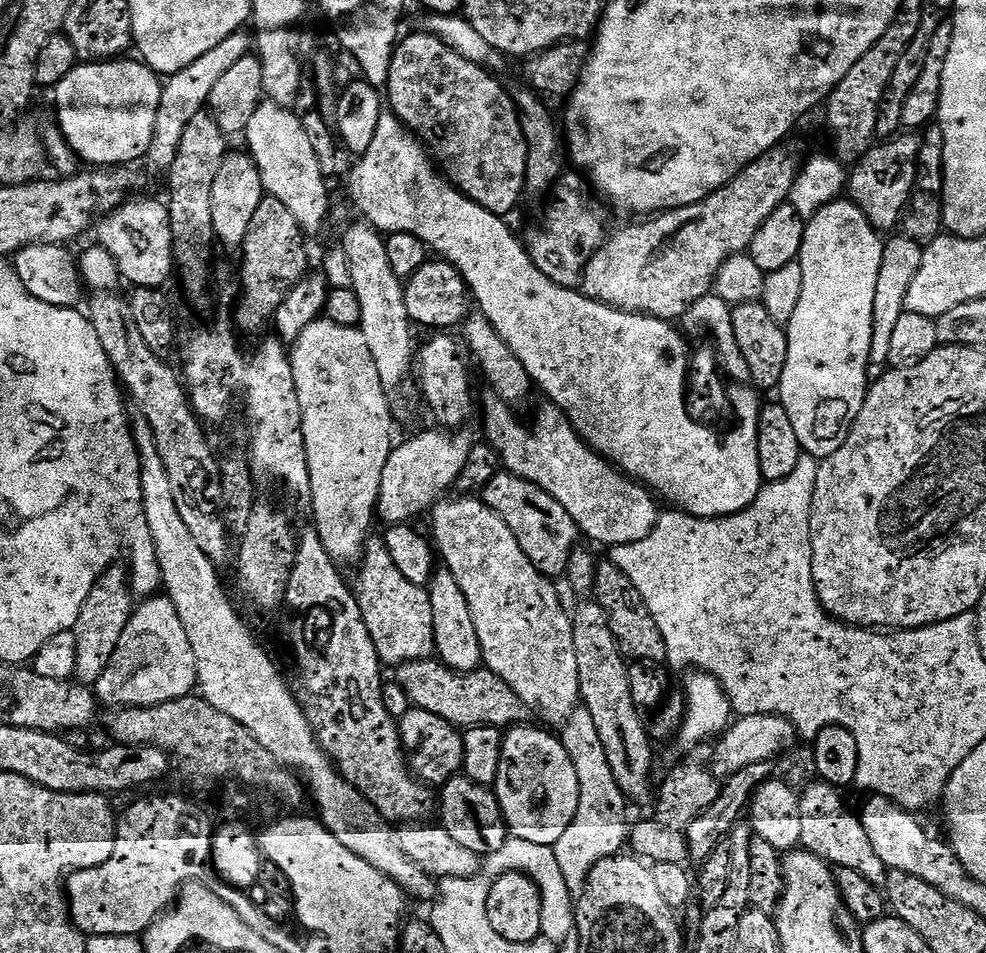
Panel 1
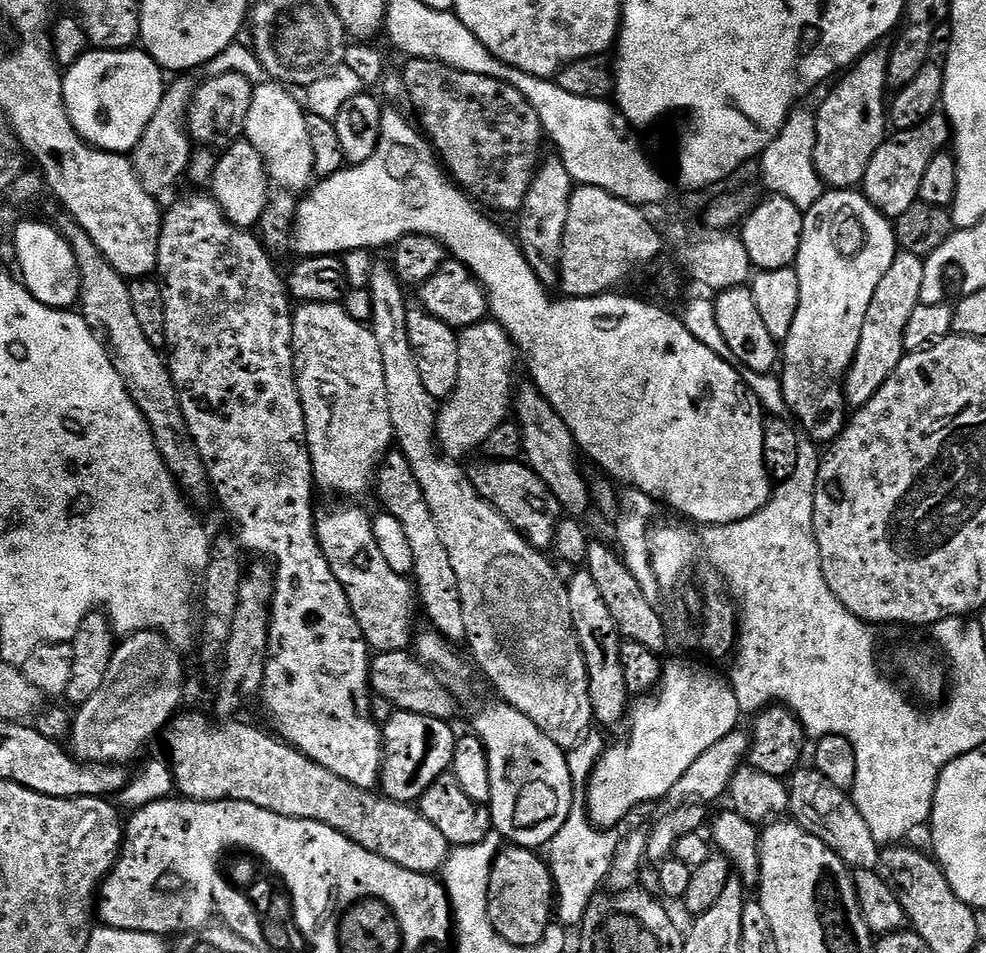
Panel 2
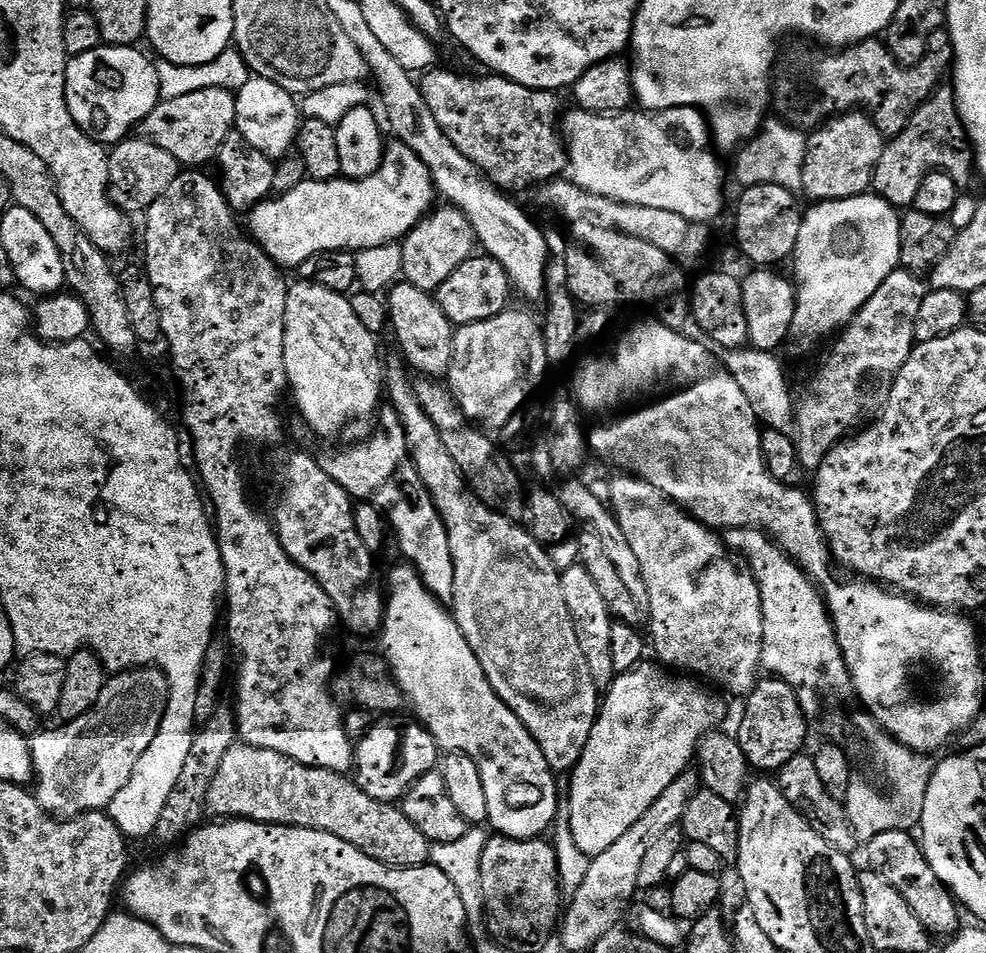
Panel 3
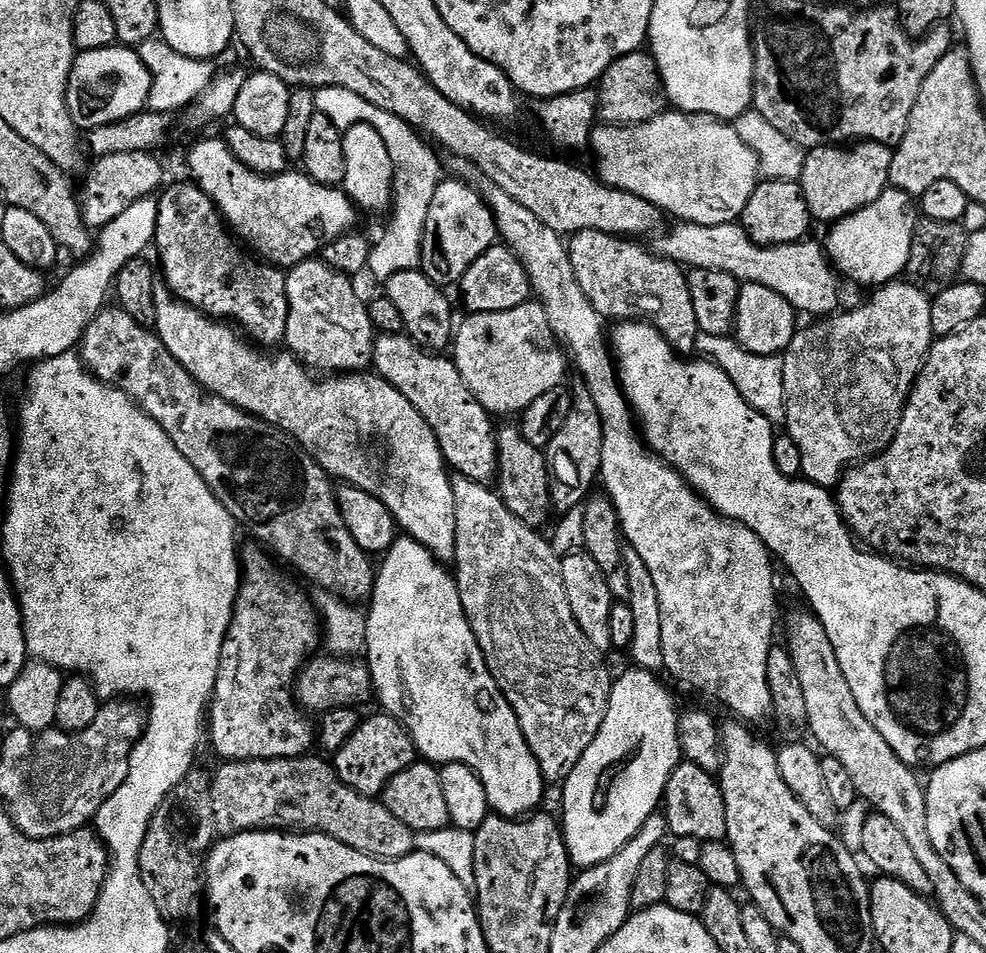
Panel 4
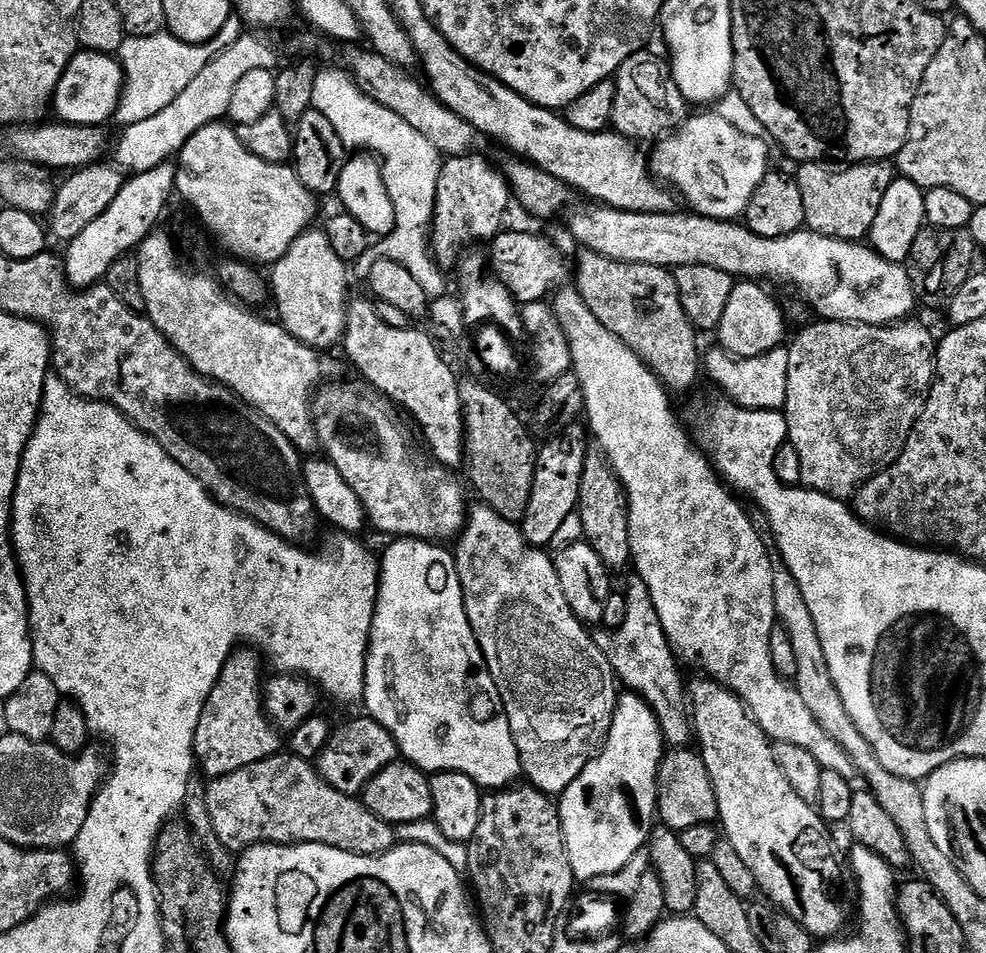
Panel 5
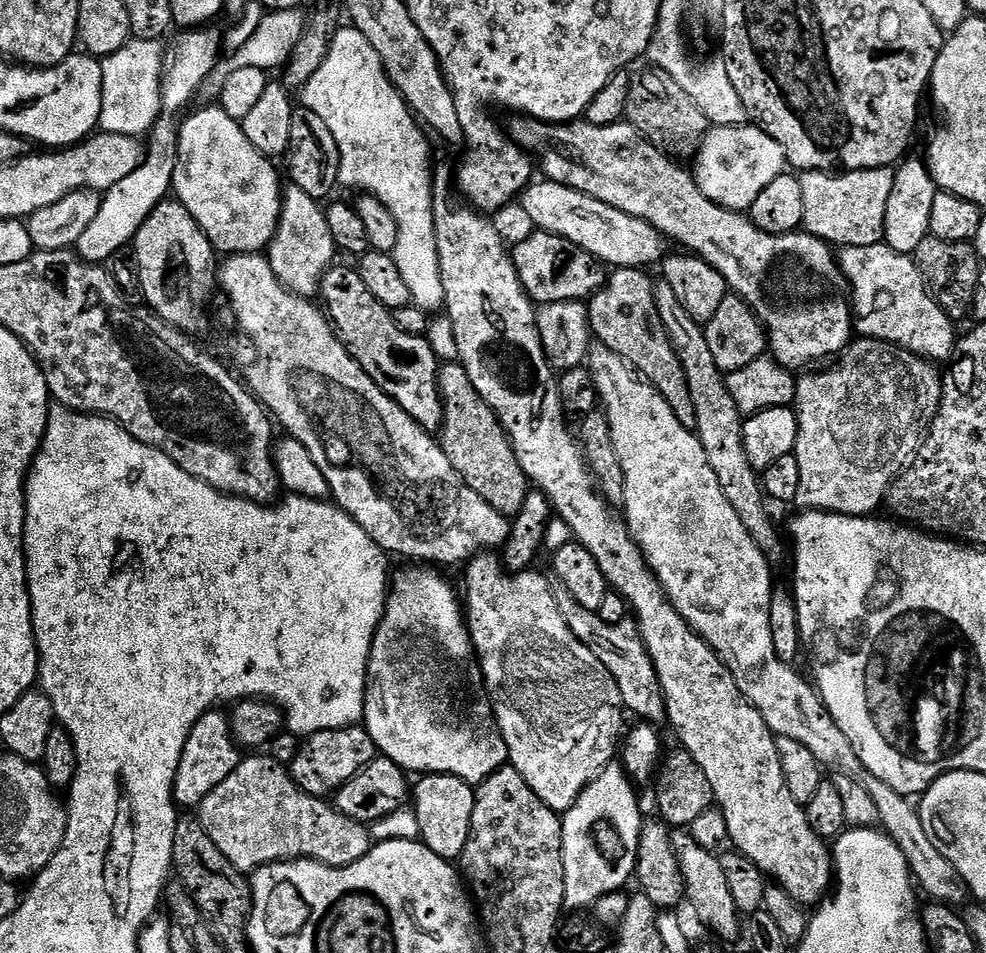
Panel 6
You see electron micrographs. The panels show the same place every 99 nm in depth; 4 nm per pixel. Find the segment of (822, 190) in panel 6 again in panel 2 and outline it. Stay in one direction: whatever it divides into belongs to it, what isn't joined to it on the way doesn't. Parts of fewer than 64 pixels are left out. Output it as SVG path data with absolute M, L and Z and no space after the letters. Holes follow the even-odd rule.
M888 46L872 48L831 85L832 93L821 102L820 109L815 109L817 141L814 144L813 164L829 189L859 189L864 182L866 166L870 166L870 158L874 158L874 154L878 154L878 146L882 146L889 135L890 108L886 103L886 96L884 100L884 91L889 91L890 88L888 67L891 53L892 49Z

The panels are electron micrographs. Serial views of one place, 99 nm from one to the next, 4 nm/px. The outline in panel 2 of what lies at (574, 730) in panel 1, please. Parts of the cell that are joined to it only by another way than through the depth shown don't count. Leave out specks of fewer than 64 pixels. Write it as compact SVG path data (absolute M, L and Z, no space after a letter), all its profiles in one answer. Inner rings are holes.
M596 730L589 731L575 747L569 749L566 754L567 766L570 770L572 784L572 802L570 814L567 820L562 824L561 830L554 836L550 844L546 848L546 859L549 868L552 871L552 882L556 888L556 918L566 926L579 927L585 918L586 910L589 908L590 902L598 894L599 888L604 880L611 875L613 866L613 858L616 856L617 846L619 844L619 835L609 829L600 829L588 817L588 782L592 776L596 764L600 761L601 754L608 746L607 741L596 733Z

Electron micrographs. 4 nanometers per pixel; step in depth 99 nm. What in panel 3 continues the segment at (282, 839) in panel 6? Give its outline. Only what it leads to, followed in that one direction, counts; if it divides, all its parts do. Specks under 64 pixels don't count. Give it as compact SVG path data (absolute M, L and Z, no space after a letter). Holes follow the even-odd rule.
M243 742L232 744L223 755L218 772L214 774L214 782L210 782L207 811L211 815L213 812L216 818L241 818L258 820L263 824L289 824L292 828L317 828L334 834L339 840L350 842L350 846L387 864L389 868L419 868L421 864L429 863L432 855L432 844L426 834L406 816L403 807L370 798L370 794L363 792L355 779L345 773L306 766L286 754L280 754L278 750Z

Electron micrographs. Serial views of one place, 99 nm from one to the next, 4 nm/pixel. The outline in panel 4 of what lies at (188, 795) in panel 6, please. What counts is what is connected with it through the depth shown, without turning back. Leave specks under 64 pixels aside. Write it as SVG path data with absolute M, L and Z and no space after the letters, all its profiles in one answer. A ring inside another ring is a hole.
M255 547L242 552L242 583L222 646L216 689L210 701L210 723L206 728L207 735L208 732L212 735L213 750L224 762L289 760L291 756L307 756L314 748L314 724L307 720L307 715L300 716L302 708L294 699L293 685L300 671L322 648L322 620L314 600L298 585L280 576L277 561L263 547Z

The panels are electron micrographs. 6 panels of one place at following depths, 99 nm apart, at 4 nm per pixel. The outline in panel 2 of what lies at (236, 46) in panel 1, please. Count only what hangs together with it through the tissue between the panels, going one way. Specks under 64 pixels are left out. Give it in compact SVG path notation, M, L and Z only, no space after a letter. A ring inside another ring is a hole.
M176 78L164 89L162 102L158 102L158 110L154 110L154 118L150 118L150 126L142 134L138 146L131 153L130 159L136 169L140 185L153 194L161 194L172 188L187 173L188 163L194 151L194 141L188 131L188 107L196 95L197 81L192 78Z

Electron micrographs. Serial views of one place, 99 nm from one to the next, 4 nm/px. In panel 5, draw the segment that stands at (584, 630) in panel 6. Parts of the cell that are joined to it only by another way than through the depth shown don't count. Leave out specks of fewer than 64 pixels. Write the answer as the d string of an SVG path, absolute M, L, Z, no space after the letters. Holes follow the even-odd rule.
M634 576L631 579L628 588L624 590L628 606L624 624L613 630L600 630L600 633L595 633L594 639L598 650L606 654L610 666L615 670L617 681L623 687L625 684L629 693L641 696L650 710L654 710L665 745L675 750L687 745L694 736L690 704L686 699L686 680L684 684L681 665L676 653L672 651L672 643L662 630L662 622L654 607L649 587L640 577Z

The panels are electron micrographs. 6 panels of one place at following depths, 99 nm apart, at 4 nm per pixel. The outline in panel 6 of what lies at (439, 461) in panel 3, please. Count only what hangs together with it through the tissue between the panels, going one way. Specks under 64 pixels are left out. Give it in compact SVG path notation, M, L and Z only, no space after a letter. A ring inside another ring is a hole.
M488 550L472 557L471 560L467 561L465 568L468 569L464 572L464 592L462 588L462 594L466 599L468 632L472 636L474 656L478 661L478 668L482 673L483 683L485 685L488 683L489 694L487 693L487 695L490 697L491 703L495 705L496 724L500 727L500 733L504 735L511 767L516 768L518 774L522 774L522 778L526 778L530 790L534 790L534 794L538 794L538 798L542 798L542 802L546 802L546 806L550 806L550 810L554 810L558 814L566 813L570 810L570 806L574 806L574 802L580 797L584 787L603 768L613 763L615 756L612 755L615 752L617 755L618 745L621 743L622 733L625 731L624 716L626 717L626 709L622 702L622 694L618 690L618 682L614 682L610 670L606 670L606 666L602 666L602 662L596 657L594 650L590 650L583 640L579 640L572 633L566 618L562 618L562 610L558 610L558 602L556 601L553 585L551 583L548 585L548 580L542 573L536 572L537 570L529 570L509 574L502 563L501 557Z

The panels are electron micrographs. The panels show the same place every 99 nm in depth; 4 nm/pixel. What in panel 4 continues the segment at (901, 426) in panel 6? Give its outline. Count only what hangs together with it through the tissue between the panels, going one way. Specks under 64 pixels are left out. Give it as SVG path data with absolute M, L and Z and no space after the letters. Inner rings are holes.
M897 278L890 284L877 287L872 296L872 300L865 302L861 308L856 308L853 312L841 311L839 314L833 314L819 322L812 322L809 328L801 327L790 342L790 346L782 353L785 372L785 416L786 416L786 434L798 446L802 453L802 476L810 484L817 484L819 488L831 489L839 485L845 471L865 460L871 460L872 457L880 455L881 452L894 442L898 426L904 417L904 408L908 404L908 399L916 386L916 380L920 377L920 371L924 368L924 361L928 358L928 352L931 350L934 337L932 335L932 323L930 322L930 310L932 309L932 300L929 293L921 288L916 288L908 283L907 279Z

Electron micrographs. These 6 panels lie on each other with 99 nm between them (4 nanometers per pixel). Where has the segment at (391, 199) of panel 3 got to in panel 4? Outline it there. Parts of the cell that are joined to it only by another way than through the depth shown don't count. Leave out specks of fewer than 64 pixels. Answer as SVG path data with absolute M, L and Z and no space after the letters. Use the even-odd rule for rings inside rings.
M227 139L202 140L188 152L188 168L196 187L201 188L216 203L224 223L257 257L273 266L291 270L295 264L311 260L339 236L351 233L357 226L358 209L339 187L327 188L314 182L303 171L289 170L281 176L261 176L251 168L242 166L228 148Z

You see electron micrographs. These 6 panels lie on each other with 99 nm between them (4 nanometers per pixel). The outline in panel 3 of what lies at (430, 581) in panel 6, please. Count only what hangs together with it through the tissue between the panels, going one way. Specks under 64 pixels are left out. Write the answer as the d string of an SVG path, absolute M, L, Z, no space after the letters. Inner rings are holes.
M407 562L401 565L401 568L394 569L392 577L386 580L390 591L386 596L382 629L382 652L396 680L401 684L401 691L412 698L412 704L416 707L415 715L421 724L427 726L445 753L465 752L470 758L474 758L474 762L478 762L478 770L482 770L482 786L486 786L487 823L499 835L515 840L543 837L544 831L547 833L553 827L559 808L557 773L548 765L528 727L517 718L511 706L502 702L502 698L498 698L498 694L490 686L488 676L460 629L455 615L420 579L416 568Z

